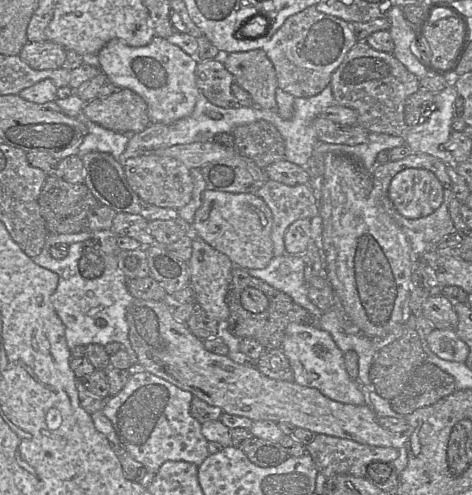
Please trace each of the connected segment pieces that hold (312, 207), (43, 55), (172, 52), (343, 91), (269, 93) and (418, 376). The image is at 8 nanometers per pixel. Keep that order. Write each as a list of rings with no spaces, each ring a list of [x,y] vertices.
[[[268,179],[256,194],[272,212],[273,255],[281,256],[286,253],[284,236],[288,227],[299,219],[311,220],[318,216],[318,201],[308,184],[288,186],[272,179]]]
[[[52,41],[29,42],[21,49],[19,56],[35,70],[58,69],[66,59],[67,50]]]
[[[157,35],[148,45],[142,47],[132,47],[121,39],[112,39],[97,54],[102,73],[114,85],[122,89],[130,89],[144,99],[148,107],[150,124],[170,124],[193,112],[200,93],[195,82],[195,70],[198,63],[196,56],[188,55],[180,47]]]
[[[357,41],[333,72],[330,86],[337,104],[357,112],[358,125],[373,133],[404,136],[405,102],[421,87],[421,82],[392,53],[375,50],[366,41]]]
[[[263,49],[224,54],[222,61],[226,69],[233,75],[234,82],[251,95],[254,106],[265,110],[276,110],[277,76],[272,62]]]
[[[426,361],[413,372],[402,392],[389,402],[396,413],[407,416],[419,408],[436,403],[455,390],[454,378]]]

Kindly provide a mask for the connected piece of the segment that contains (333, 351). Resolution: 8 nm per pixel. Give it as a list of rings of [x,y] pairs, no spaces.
[[[290,323],[285,329],[281,349],[294,373],[294,382],[315,388],[331,400],[351,405],[367,404],[367,394],[358,380],[352,379],[346,371],[344,354],[331,335],[319,326]]]

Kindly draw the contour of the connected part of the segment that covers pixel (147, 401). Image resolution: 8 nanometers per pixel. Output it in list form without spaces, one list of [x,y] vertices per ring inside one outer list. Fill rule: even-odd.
[[[134,369],[123,389],[116,396],[108,398],[103,412],[112,422],[121,446],[144,465],[148,473],[157,473],[167,461],[185,461],[200,466],[210,453],[208,441],[201,432],[201,424],[190,413],[193,397],[191,392],[182,390],[163,378],[143,369]]]

